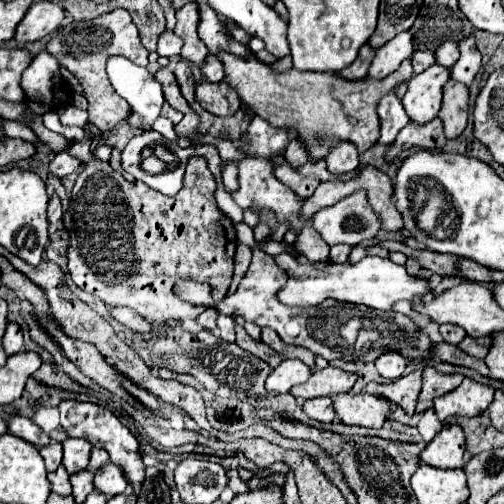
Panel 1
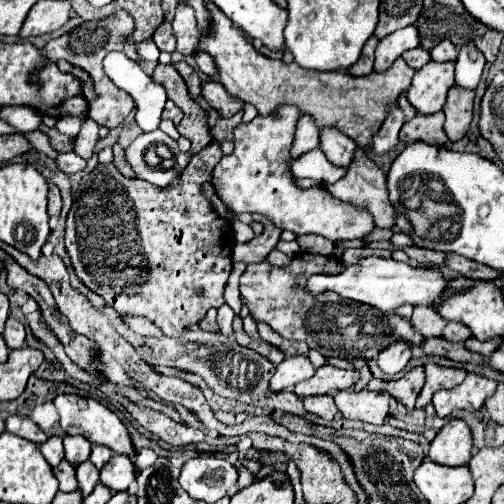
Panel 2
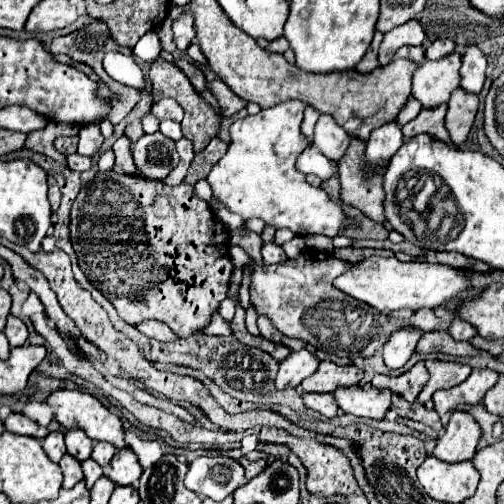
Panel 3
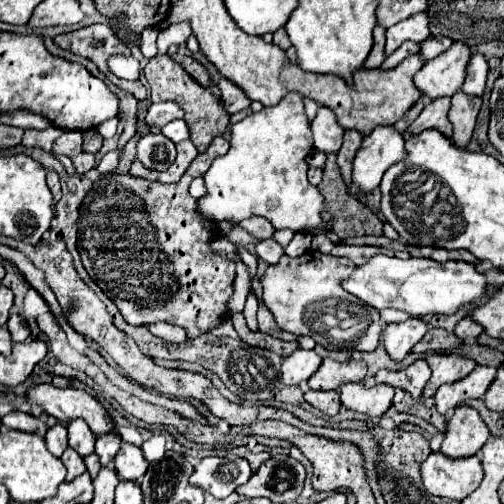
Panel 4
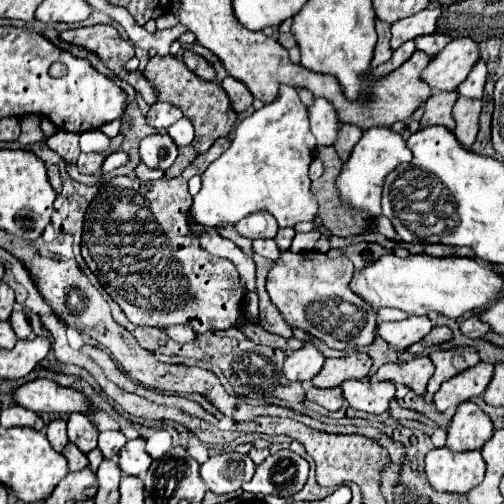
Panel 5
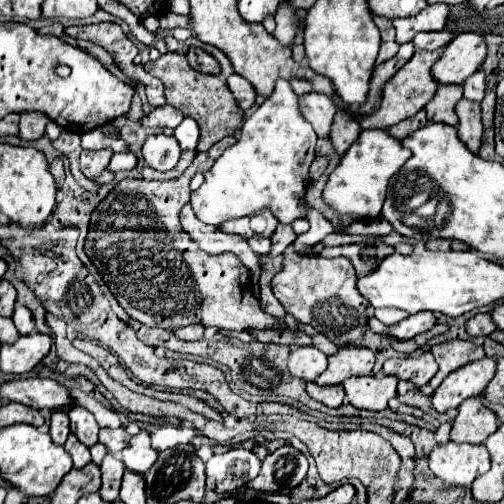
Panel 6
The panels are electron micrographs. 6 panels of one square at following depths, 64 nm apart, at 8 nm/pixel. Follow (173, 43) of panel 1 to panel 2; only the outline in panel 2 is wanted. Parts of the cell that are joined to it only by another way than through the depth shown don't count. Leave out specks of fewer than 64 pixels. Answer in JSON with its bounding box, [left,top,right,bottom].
[154,22,176,52]

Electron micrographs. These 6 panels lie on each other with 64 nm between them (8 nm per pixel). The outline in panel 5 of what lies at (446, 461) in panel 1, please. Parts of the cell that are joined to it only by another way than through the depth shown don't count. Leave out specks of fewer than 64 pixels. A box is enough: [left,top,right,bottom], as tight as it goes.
[446,402,494,452]

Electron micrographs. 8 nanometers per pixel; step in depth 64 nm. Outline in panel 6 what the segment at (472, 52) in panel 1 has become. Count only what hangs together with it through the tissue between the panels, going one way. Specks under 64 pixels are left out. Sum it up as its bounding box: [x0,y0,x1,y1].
[462,68,484,102]

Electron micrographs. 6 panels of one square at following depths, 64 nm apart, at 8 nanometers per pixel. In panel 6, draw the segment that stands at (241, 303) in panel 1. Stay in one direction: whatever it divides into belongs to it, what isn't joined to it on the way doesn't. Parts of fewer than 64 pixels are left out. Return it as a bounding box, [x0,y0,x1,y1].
[272,248,368,346]

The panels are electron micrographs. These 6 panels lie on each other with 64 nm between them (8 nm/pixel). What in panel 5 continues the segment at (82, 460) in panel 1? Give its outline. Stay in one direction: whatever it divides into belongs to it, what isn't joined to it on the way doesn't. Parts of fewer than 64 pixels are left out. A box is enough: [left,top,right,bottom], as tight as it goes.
[68,414,98,454]

